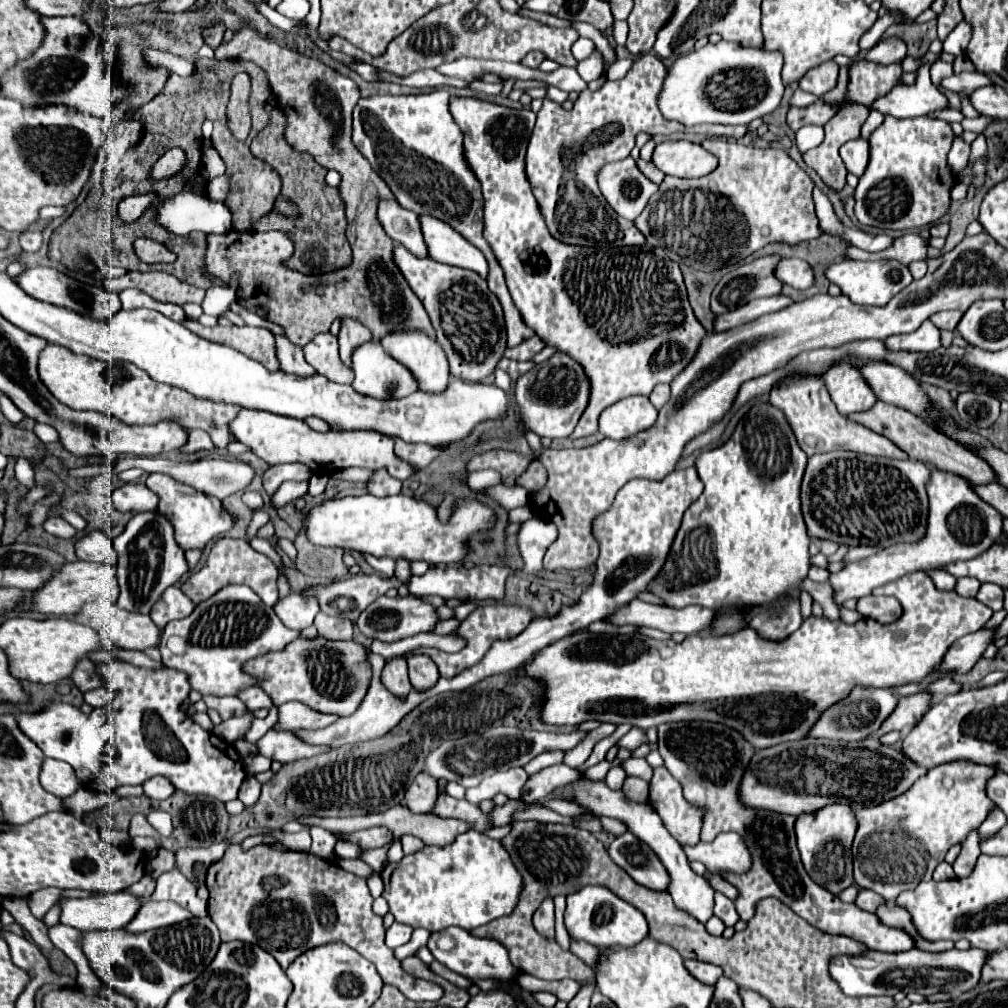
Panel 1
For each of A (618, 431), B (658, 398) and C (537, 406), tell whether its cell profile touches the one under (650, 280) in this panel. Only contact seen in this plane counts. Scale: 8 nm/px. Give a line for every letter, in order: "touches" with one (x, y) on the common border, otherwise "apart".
A: touches (614, 403)
B: touches (658, 385)
C: touches (589, 383)

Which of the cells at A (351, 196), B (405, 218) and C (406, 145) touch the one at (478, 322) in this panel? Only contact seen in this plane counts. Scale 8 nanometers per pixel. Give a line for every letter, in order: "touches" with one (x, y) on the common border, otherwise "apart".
A: touches (408, 282)
B: touches (410, 251)
C: touches (501, 309)

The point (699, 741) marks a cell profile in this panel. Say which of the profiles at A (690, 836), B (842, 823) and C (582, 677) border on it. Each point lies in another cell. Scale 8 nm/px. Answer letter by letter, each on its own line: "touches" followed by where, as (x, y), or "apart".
A: touches (688, 799)
B: touches (815, 882)
C: touches (712, 722)

